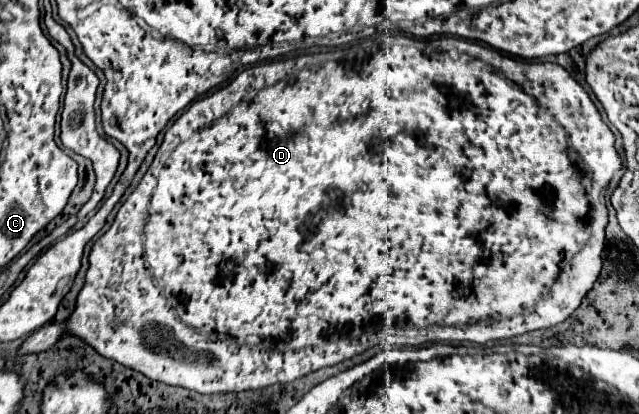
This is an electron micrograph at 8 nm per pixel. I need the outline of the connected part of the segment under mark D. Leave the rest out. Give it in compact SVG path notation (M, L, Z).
M374 35L362 41L356 41L346 47L338 47L334 51L320 51L320 53L306 53L290 59L270 61L254 65L246 71L242 71L236 79L232 79L226 87L204 95L202 99L194 101L190 109L186 109L176 123L166 131L164 141L142 177L140 185L132 191L132 195L124 201L124 205L118 209L118 215L112 223L112 227L94 243L90 251L90 269L86 273L86 283L76 299L76 309L70 315L70 319L64 325L44 325L42 329L34 331L18 349L20 355L30 353L42 353L50 349L56 339L62 335L62 331L70 331L72 335L78 335L86 343L90 343L100 355L114 359L130 369L136 369L144 373L150 379L162 381L166 385L178 385L186 387L204 395L212 393L240 393L240 391L252 391L252 389L264 389L276 383L290 383L294 379L300 379L308 373L314 373L322 367L336 365L340 361L346 361L354 355L360 355L362 351L378 345L384 339L390 339L398 345L418 345L418 343L450 343L458 345L460 342L469 341L476 345L486 345L496 339L508 339L516 337L528 331L536 329L548 329L564 319L568 319L574 309L582 303L584 295L592 289L594 281L600 275L602 269L602 249L604 249L604 229L608 223L608 209L606 209L606 197L604 191L612 179L612 175L622 167L620 157L614 149L614 135L608 129L608 125L602 121L596 105L588 97L588 93L570 77L566 69L562 69L556 63L538 63L538 61L518 61L498 49L492 49L475 41L460 41L458 37L438 37L438 39L416 39L406 35Z

